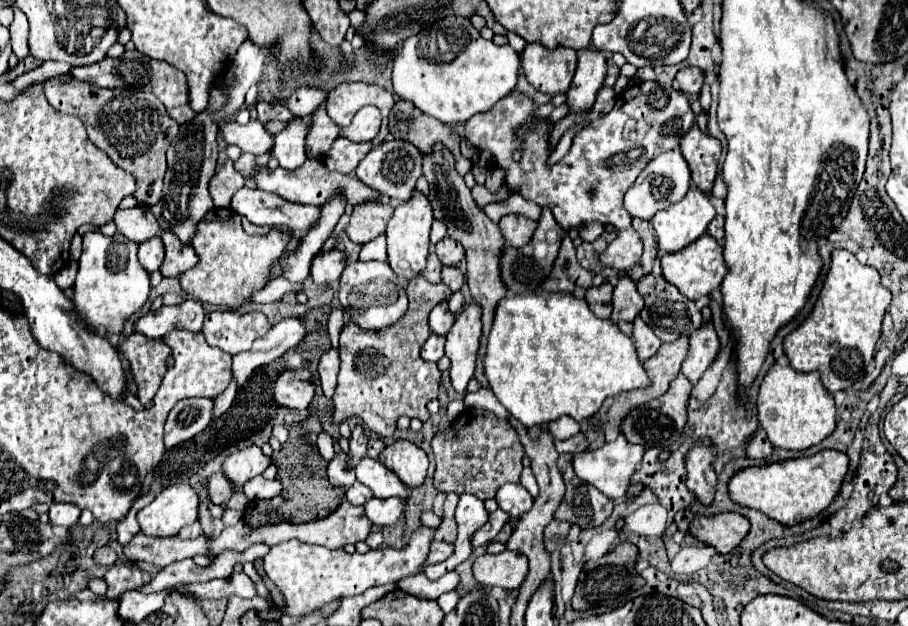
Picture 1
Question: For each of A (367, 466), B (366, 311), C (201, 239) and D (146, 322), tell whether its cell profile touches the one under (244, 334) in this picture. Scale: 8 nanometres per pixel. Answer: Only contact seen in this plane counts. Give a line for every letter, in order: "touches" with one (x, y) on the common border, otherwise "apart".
A: apart
B: apart
C: touches (227, 308)
D: touches (203, 321)

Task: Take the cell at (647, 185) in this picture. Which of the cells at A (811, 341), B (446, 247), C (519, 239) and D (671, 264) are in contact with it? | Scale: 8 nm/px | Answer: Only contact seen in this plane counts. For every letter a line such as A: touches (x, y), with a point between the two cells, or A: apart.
A: apart
B: apart
C: apart
D: apart

